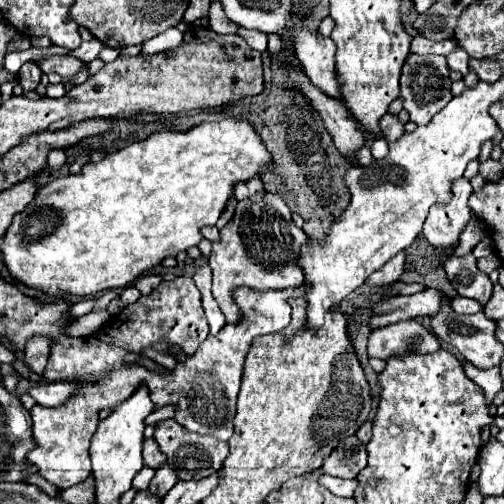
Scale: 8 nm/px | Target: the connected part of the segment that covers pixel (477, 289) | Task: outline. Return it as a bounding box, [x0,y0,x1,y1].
[443,254,493,306]

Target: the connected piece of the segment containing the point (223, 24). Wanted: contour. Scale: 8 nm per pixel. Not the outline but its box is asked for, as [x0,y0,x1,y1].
[209,2,237,34]

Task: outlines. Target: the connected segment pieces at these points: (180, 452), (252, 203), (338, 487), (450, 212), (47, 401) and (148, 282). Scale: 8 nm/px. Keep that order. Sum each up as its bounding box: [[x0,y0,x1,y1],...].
[[153,420,229,470],[209,192,305,324],[319,474,357,498],[423,178,473,250],[27,382,79,406],[135,276,161,294]]

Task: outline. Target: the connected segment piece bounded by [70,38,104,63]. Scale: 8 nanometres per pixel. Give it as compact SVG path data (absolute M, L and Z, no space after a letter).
M96 38L90 41L83 41L79 48L70 52L71 56L74 56L86 63L98 58L100 51L103 48L103 44L99 42Z

